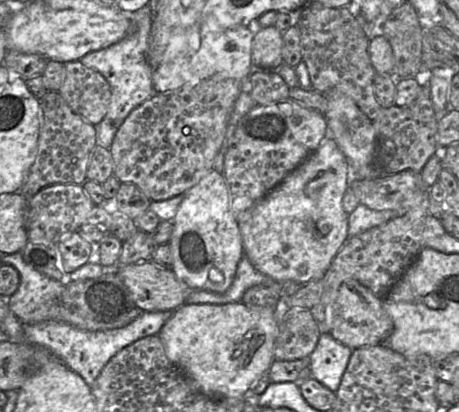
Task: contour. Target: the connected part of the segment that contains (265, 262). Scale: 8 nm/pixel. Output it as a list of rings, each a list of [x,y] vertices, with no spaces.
[[[327,136],[280,184],[251,208],[237,214],[244,255],[259,272],[280,282],[297,282],[305,285],[312,280],[322,279],[333,258],[348,239],[349,214],[343,208],[342,199],[349,187],[349,181],[347,158],[336,141]]]

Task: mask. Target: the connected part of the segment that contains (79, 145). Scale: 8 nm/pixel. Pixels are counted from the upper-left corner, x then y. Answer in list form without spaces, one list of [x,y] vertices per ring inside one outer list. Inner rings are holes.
[[[48,91],[40,99],[42,126],[38,150],[28,177],[18,191],[27,200],[53,184],[83,185],[92,151],[96,145],[94,125],[74,113],[59,92]]]

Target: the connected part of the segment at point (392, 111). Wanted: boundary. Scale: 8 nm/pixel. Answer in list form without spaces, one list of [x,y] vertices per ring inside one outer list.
[[[429,83],[422,85],[418,97],[408,105],[382,108],[372,121],[375,128],[375,165],[378,174],[390,175],[404,170],[421,172],[434,154],[440,154],[441,148],[436,142],[438,115],[436,115],[430,96]]]

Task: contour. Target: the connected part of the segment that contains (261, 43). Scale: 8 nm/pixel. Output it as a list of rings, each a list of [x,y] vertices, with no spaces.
[[[275,26],[261,28],[253,36],[251,61],[255,70],[274,70],[283,62],[282,34]]]

